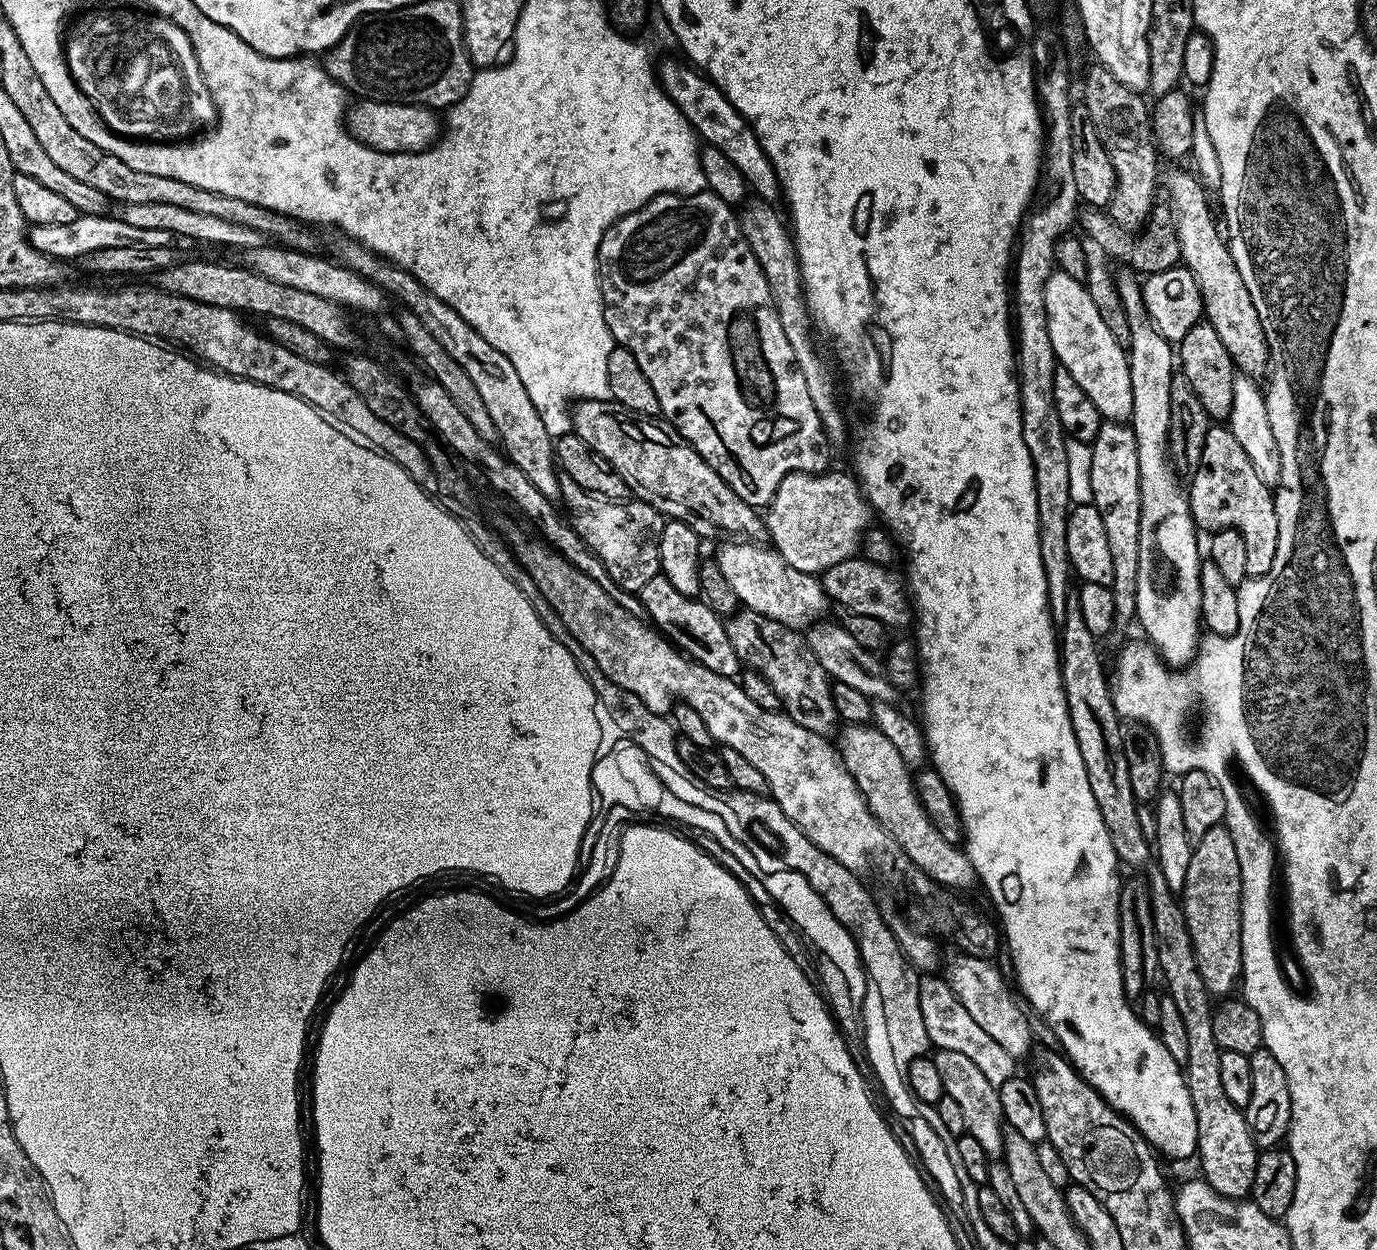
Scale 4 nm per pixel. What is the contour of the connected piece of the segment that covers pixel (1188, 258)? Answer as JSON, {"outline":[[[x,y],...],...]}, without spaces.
{"outline":[[[1180,166],[1168,177],[1163,177],[1162,184],[1168,187],[1167,203],[1172,205],[1172,214],[1176,221],[1176,233],[1180,243],[1180,259],[1183,267],[1194,274],[1204,299],[1204,316],[1207,323],[1218,330],[1222,346],[1230,354],[1232,363],[1245,376],[1260,378],[1269,371],[1268,339],[1262,330],[1258,310],[1254,310],[1254,298],[1238,274],[1238,266],[1232,257],[1225,237],[1216,229],[1216,220],[1212,217],[1212,208],[1208,205],[1209,193],[1204,184],[1191,171],[1183,172]]]}

